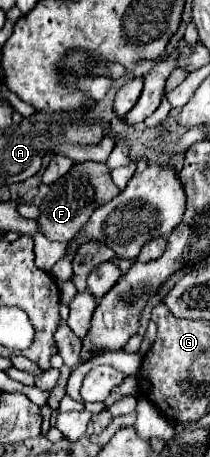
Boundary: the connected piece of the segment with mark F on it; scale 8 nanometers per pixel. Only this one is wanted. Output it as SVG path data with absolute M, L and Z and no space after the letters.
M95 161L75 163L65 177L61 177L59 181L55 181L51 185L51 193L41 203L39 225L41 225L43 235L53 241L67 243L81 231L81 227L89 221L89 217L93 215L93 211L97 207L109 203L109 199L113 199L117 195L119 195L119 189L111 181L111 175L109 175L105 163L95 163Z

